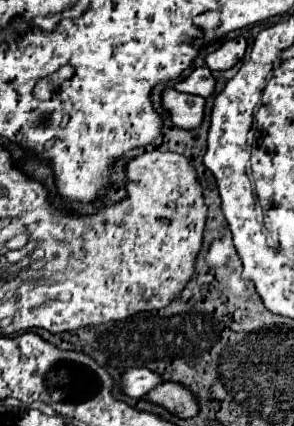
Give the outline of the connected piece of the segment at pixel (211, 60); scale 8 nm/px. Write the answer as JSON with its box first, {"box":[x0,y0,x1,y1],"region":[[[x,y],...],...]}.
{"box":[206,37,246,71],"region":[[[244,37],[230,39],[218,51],[214,51],[206,57],[206,65],[212,71],[226,71],[226,69],[234,67],[238,61],[242,61],[244,53],[246,53],[246,39]]]}

